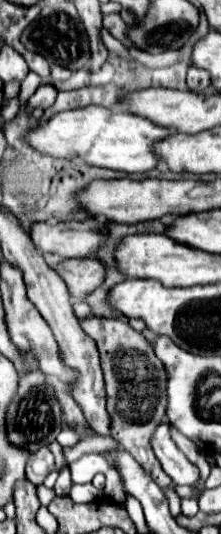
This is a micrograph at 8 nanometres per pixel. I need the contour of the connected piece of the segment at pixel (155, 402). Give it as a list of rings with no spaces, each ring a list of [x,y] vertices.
[[[91,315],[81,321],[81,327],[95,341],[101,357],[107,391],[107,413],[111,417],[111,435],[121,443],[121,449],[139,461],[139,465],[161,489],[169,487],[173,481],[165,475],[161,463],[157,463],[157,457],[149,447],[151,437],[157,431],[157,423],[165,419],[167,411],[167,375],[163,363],[157,359],[153,345],[141,333],[133,331],[125,321]]]

